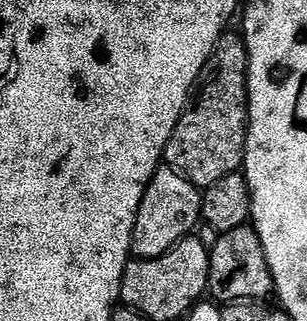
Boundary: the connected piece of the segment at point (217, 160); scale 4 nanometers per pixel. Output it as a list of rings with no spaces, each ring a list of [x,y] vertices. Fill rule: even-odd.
[[[223,34],[210,54],[210,60],[198,78],[196,90],[191,94],[164,152],[165,166],[192,181],[199,189],[216,185],[220,177],[235,174],[246,158],[246,74],[250,66],[241,34],[230,34]]]

